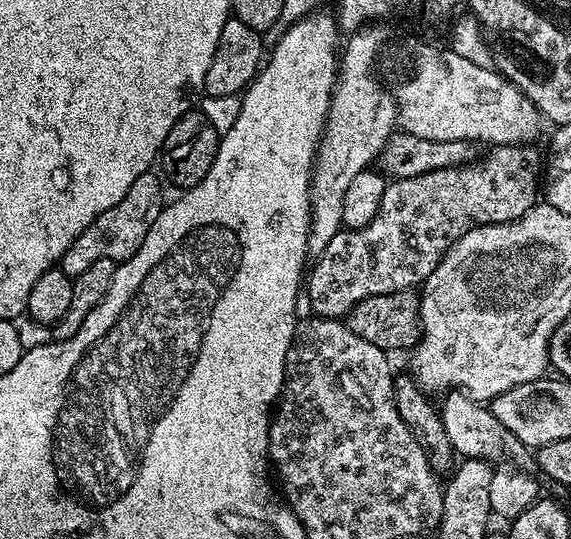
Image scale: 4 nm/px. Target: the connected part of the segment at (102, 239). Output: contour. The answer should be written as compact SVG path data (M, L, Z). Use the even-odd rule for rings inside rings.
M147 172L136 176L132 188L124 192L124 200L108 208L108 212L100 212L100 216L96 216L96 220L92 220L92 224L88 224L88 228L84 228L80 236L76 236L68 252L64 252L60 263L61 270L69 278L78 278L80 272L85 272L90 265L96 264L96 260L107 258L117 263L126 262L140 248L140 244L144 244L144 236L148 236L148 228L156 220L156 216L160 216L164 205L162 199L164 182L157 173L155 174Z

